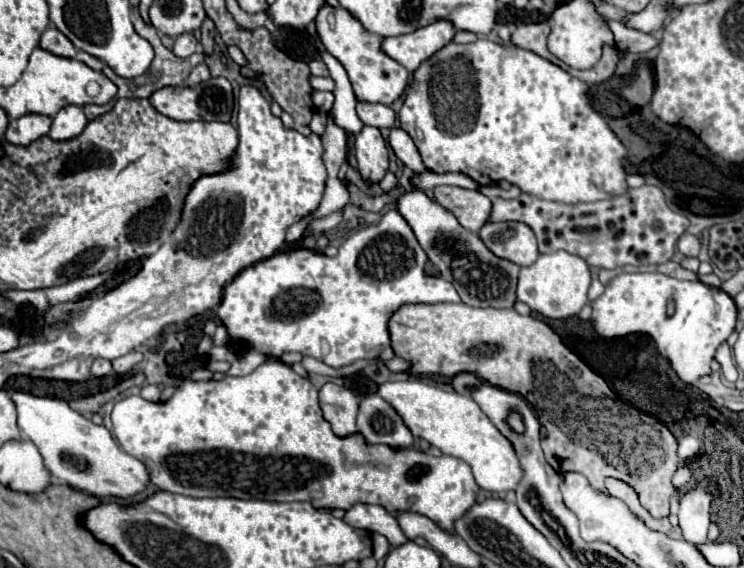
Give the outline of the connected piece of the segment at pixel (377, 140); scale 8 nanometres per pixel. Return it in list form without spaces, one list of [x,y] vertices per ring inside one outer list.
[[[365,126],[359,136],[355,136],[355,156],[359,162],[359,172],[367,184],[379,184],[389,170],[387,144],[379,128]]]

